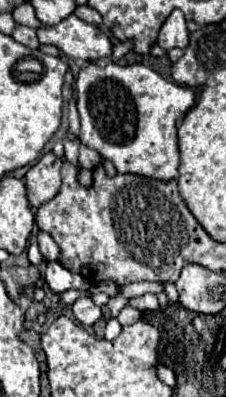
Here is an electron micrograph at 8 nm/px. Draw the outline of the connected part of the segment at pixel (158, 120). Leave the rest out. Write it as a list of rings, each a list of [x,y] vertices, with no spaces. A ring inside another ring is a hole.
[[[89,63],[75,79],[77,109],[81,117],[79,141],[95,149],[103,159],[113,161],[119,173],[135,173],[161,181],[177,177],[179,147],[177,119],[195,103],[195,91],[163,79],[151,67]]]

